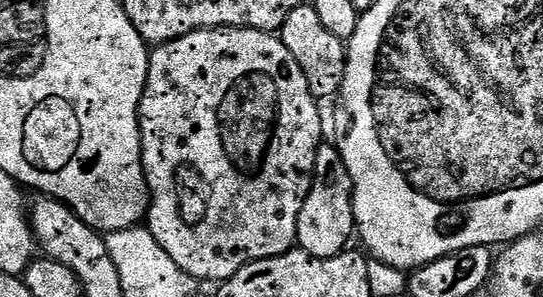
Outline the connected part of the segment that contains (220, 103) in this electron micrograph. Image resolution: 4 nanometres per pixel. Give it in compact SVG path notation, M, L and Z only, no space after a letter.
M206 27L202 31L193 31L179 39L173 39L167 43L159 43L150 51L146 88L138 106L138 128L142 138L142 168L146 174L146 184L150 190L150 210L146 213L145 222L148 224L148 230L152 233L152 237L156 237L156 241L160 241L160 249L164 249L164 253L168 253L168 257L172 257L172 261L176 261L176 265L180 265L180 269L184 269L184 273L188 273L196 281L202 281L202 279L225 281L231 279L240 269L244 269L244 265L248 265L252 261L283 255L285 251L289 251L295 246L298 238L300 209L308 197L310 186L314 180L316 153L324 142L324 136L322 136L322 115L318 112L318 107L320 107L319 100L315 99L314 94L308 89L308 77L304 77L304 69L300 69L300 65L296 65L296 57L292 57L292 53L288 53L288 49L282 44L281 38L269 31L257 31L251 27Z

